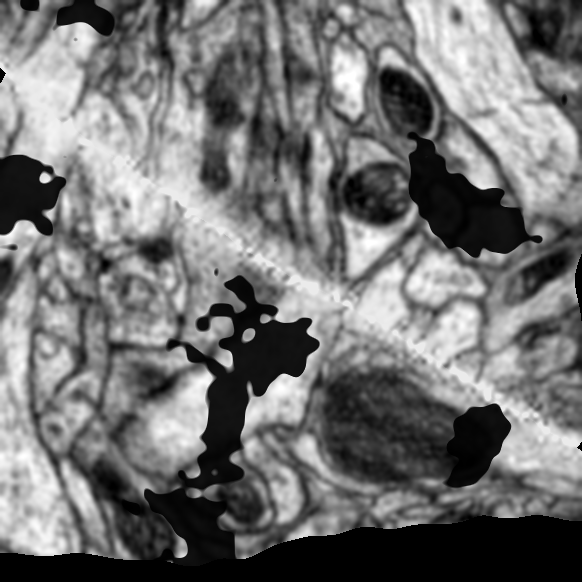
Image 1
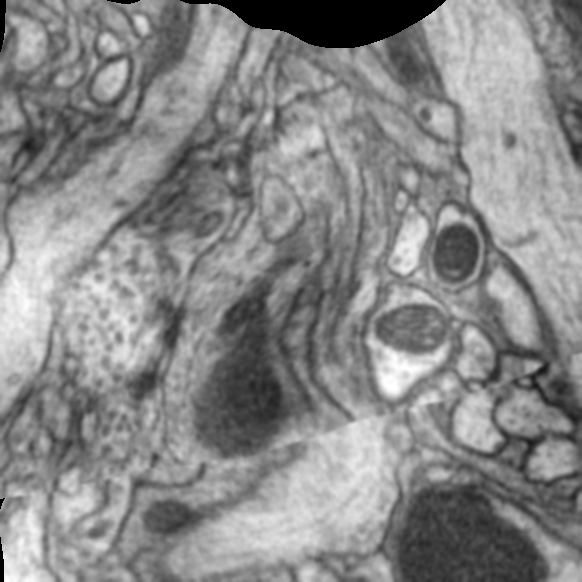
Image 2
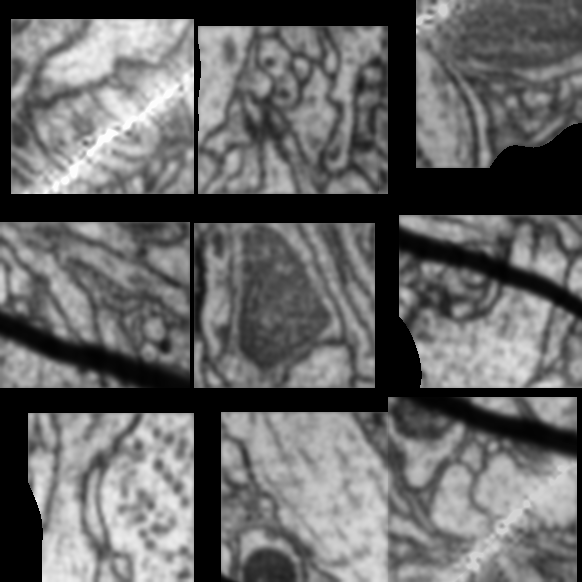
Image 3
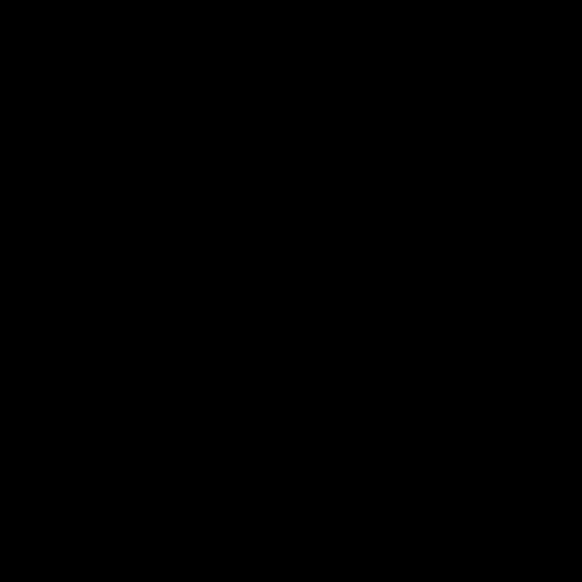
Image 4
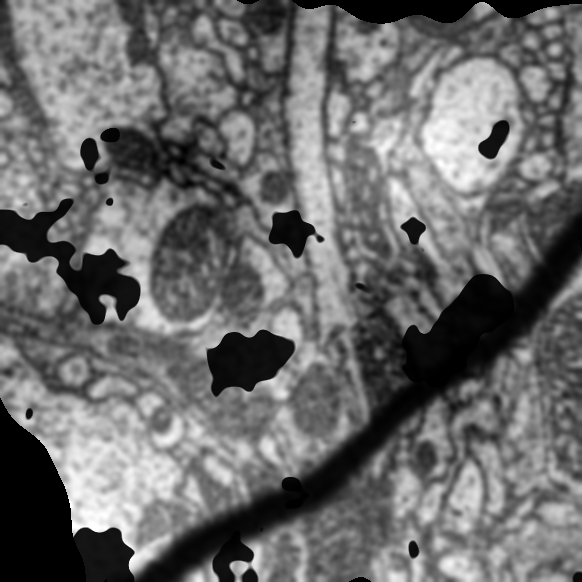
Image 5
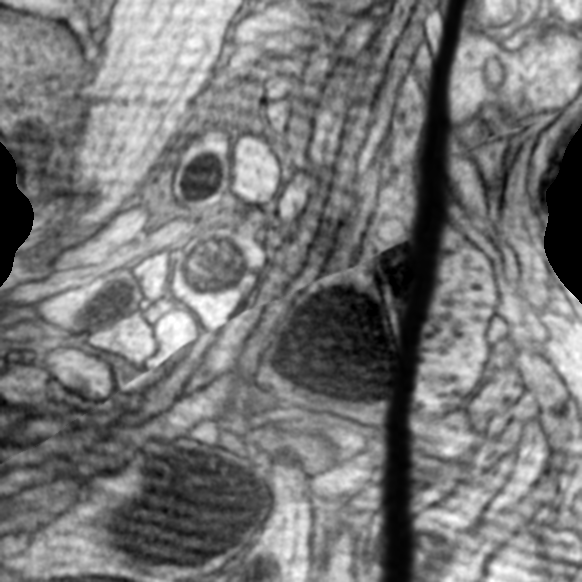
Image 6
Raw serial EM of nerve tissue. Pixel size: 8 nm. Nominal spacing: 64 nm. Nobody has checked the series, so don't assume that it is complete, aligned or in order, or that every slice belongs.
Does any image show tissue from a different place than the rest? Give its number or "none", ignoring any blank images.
5

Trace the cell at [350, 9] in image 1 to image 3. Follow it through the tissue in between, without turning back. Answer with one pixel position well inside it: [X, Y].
[154, 328]

